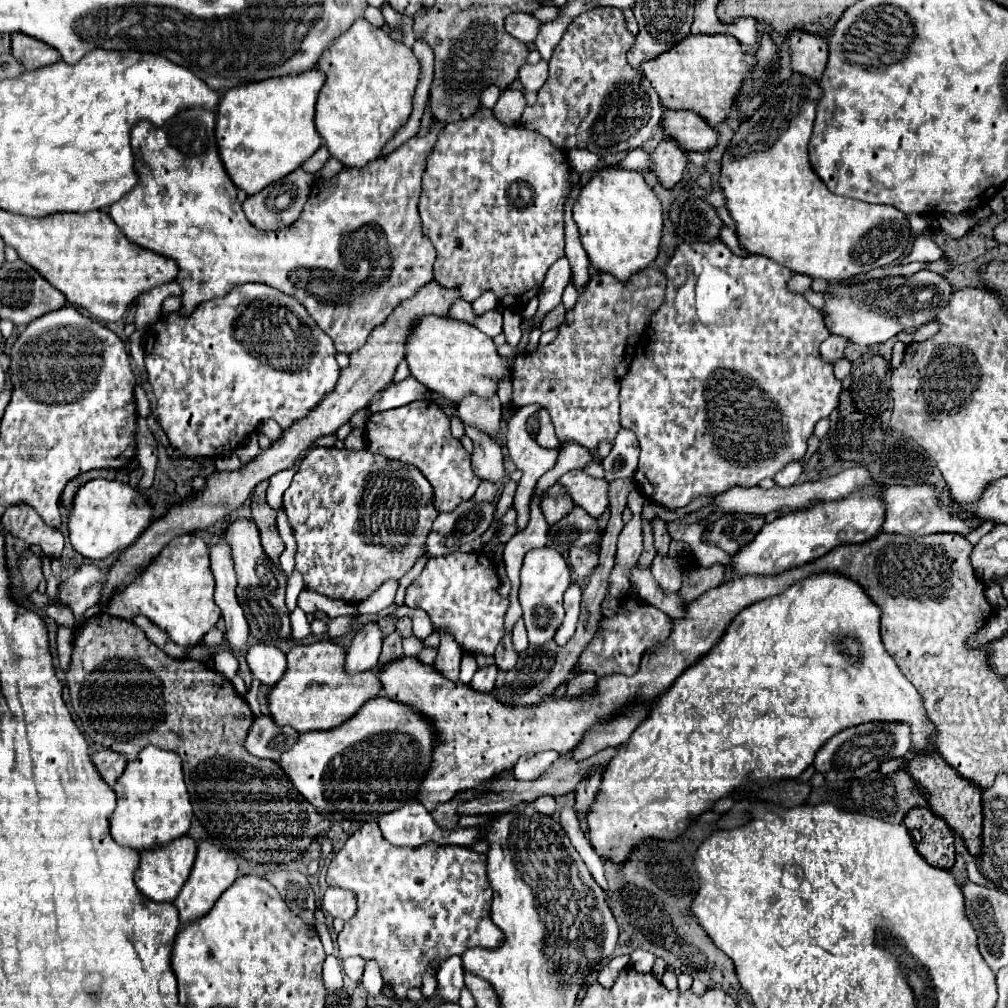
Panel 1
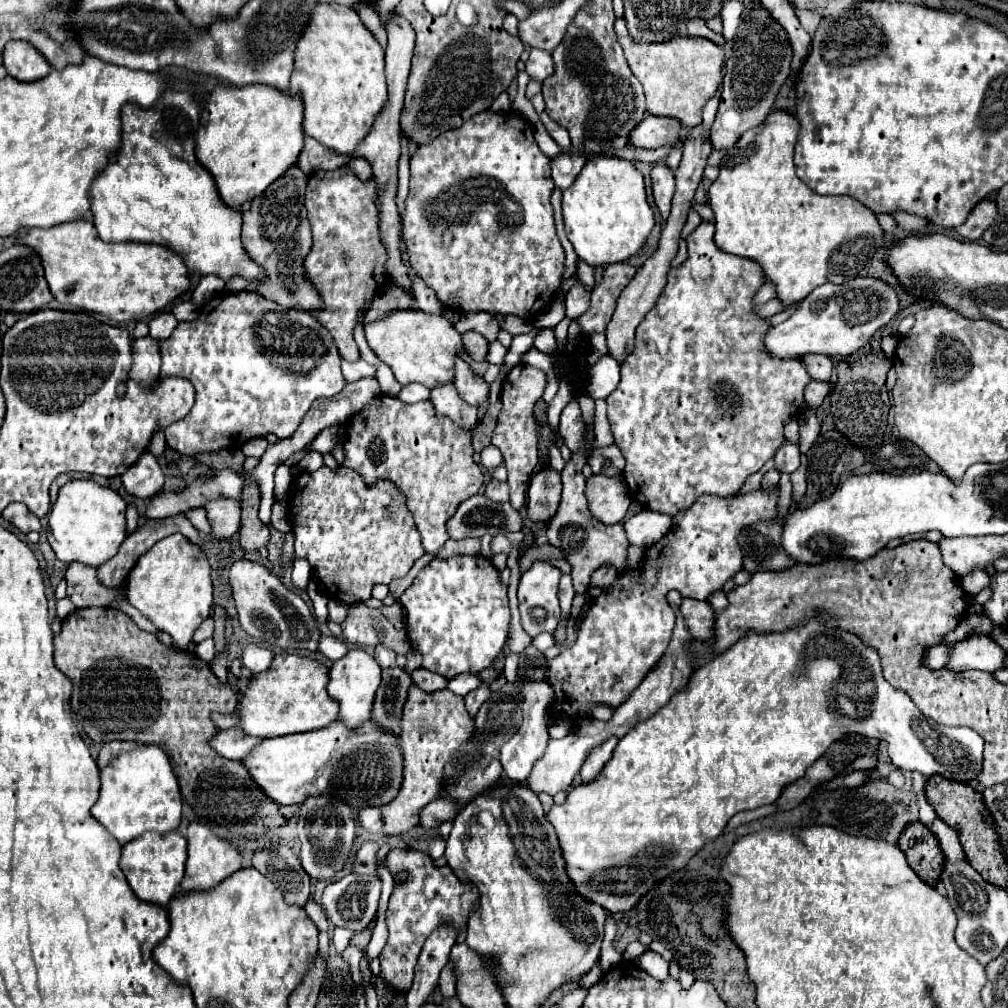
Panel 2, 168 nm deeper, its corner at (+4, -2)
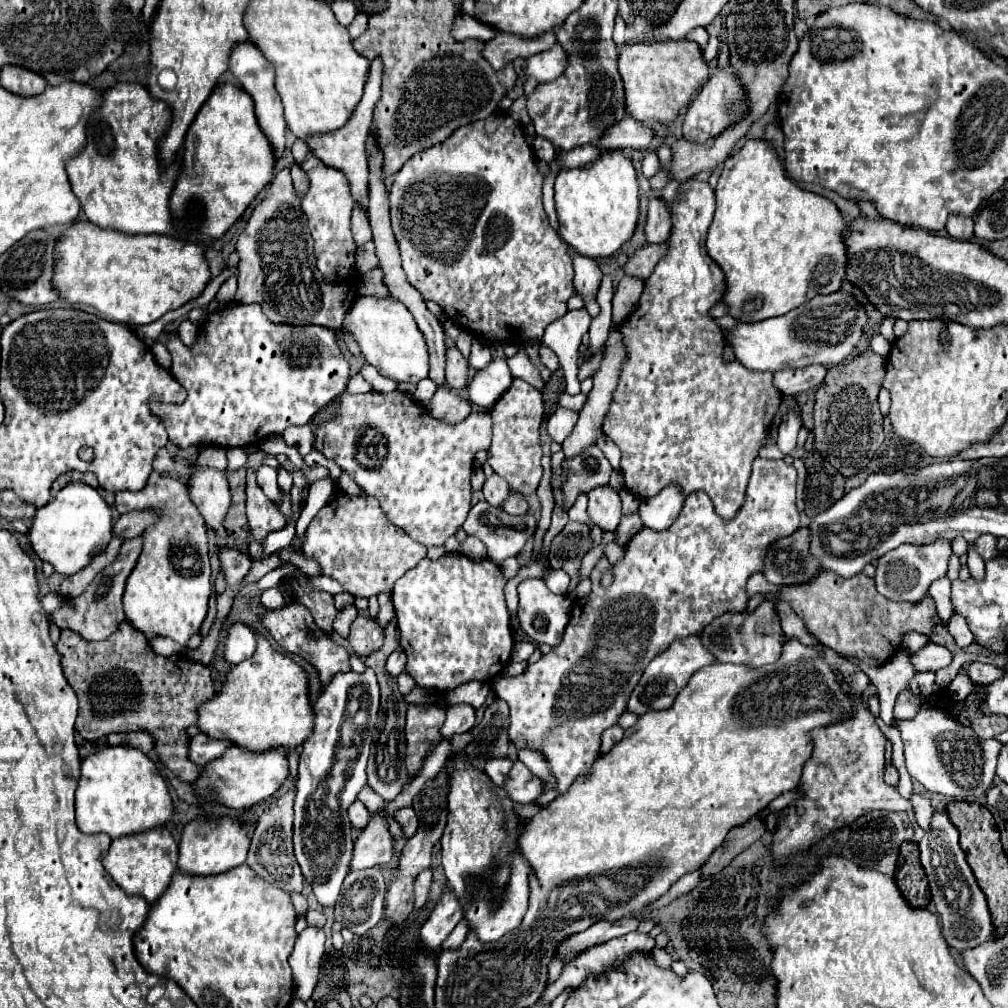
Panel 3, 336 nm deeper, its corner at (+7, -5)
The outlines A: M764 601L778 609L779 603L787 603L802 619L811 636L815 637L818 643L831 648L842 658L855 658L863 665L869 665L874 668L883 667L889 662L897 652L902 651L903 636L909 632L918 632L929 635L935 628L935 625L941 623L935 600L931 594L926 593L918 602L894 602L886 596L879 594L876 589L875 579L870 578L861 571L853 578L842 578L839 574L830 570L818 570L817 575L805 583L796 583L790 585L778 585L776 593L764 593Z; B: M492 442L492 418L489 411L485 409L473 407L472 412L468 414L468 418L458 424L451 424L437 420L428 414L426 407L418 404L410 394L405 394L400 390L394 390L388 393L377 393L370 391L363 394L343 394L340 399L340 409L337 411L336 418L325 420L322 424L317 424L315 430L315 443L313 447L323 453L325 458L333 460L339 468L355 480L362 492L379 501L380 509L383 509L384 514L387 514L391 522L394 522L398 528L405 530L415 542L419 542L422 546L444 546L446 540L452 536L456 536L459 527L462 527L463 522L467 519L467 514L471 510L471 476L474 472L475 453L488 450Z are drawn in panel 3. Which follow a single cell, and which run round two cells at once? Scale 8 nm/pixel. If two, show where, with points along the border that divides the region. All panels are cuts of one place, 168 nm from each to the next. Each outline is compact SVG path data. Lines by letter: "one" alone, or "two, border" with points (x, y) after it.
A: one
B: one

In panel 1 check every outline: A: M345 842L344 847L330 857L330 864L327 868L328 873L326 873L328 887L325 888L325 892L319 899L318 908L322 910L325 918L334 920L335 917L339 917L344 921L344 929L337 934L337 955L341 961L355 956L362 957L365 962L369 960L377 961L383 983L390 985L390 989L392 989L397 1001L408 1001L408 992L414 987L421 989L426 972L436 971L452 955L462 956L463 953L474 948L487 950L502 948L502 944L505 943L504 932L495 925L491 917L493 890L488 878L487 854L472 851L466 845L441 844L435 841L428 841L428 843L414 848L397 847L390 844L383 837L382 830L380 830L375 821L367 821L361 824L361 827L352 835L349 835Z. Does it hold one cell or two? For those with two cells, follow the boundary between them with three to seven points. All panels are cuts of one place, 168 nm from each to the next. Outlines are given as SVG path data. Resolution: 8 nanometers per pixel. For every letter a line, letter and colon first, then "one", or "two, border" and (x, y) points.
A: two, border (328, 886), (349, 889), (354, 894), (356, 910), (344, 922)

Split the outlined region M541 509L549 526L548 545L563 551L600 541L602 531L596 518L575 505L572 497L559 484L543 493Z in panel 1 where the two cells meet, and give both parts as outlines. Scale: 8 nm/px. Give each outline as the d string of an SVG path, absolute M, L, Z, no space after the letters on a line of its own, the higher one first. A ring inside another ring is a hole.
M554 484L551 489L543 493L541 509L548 526L552 526L554 523L564 519L572 512L574 507L574 500L559 484Z
M575 505L568 516L549 526L548 545L563 551L571 547L597 543L602 537L602 531L598 526L596 518L592 518L582 507Z

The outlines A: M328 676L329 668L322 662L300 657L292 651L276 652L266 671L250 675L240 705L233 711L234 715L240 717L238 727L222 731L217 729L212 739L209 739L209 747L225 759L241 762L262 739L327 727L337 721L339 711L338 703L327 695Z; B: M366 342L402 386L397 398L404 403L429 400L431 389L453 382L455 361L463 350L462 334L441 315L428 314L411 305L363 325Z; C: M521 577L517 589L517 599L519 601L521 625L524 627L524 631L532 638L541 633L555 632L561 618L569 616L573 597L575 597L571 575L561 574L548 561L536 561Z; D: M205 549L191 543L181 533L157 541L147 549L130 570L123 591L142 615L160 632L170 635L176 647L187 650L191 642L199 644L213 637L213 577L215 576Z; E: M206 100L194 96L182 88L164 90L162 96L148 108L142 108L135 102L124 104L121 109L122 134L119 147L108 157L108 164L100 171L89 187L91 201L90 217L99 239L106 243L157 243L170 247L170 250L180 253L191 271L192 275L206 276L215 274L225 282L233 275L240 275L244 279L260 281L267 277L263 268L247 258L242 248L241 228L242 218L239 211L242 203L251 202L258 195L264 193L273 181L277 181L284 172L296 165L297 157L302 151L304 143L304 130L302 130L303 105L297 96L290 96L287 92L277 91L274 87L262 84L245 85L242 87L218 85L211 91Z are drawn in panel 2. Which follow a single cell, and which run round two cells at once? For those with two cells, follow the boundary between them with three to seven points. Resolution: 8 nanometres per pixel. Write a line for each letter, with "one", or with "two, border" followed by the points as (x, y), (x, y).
A: two, border (237, 728), (251, 737), (258, 737), (260, 739)
B: two, border (402, 386), (410, 382), (420, 382), (430, 389)
C: two, border (561, 574), (556, 595), (562, 616)
D: two, border (210, 616), (195, 629), (192, 636), (193, 641)
E: two, border (204, 100), (194, 133), (195, 157), (213, 179), (219, 198), (238, 210)

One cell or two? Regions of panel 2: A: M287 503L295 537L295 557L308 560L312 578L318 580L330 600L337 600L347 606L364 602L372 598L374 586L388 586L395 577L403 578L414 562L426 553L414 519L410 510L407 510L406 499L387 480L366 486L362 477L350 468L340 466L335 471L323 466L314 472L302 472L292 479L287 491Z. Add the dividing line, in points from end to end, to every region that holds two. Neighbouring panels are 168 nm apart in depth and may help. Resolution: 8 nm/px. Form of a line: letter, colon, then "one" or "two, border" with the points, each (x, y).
A: one

